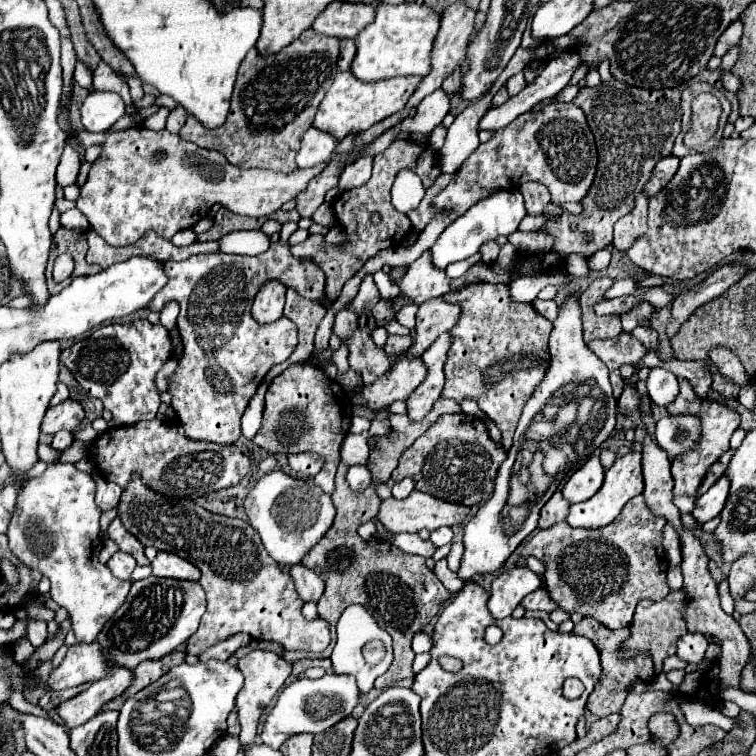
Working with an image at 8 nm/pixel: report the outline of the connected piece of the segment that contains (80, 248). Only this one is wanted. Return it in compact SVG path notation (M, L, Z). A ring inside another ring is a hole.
M61 227L55 235L53 235L57 249L53 251L53 255L61 255L61 253L69 253L75 261L75 271L71 275L79 277L79 275L95 275L101 271L101 267L97 265L89 265L85 261L85 251L87 251L87 233L85 231L73 231L73 229L65 229Z

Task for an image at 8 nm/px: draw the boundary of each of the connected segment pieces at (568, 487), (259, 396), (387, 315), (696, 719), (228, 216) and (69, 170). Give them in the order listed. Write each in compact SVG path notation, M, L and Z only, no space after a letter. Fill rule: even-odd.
M591 457L581 469L577 469L563 487L563 497L569 503L581 503L597 493L603 483L603 467L599 457Z
M261 383L257 387L257 393L251 397L243 419L241 419L241 429L243 429L243 437L245 439L253 439L261 427L261 417L263 417L263 397L267 391L267 383Z
M380 300L379 303L377 303L377 305L375 305L375 307L372 309L372 314L381 324L381 326L384 325L385 320L395 317L393 309L386 302L387 301L385 300Z
M685 699L685 703L681 705L681 709L683 709L685 721L689 725L707 725L707 723L713 723L713 725L725 729L725 731L733 731L733 727L737 727L737 719L725 717L711 703L701 703L697 699Z
M223 207L217 209L215 217L213 217L213 227L203 233L203 235L197 235L197 241L219 241L223 235L231 233L231 231L239 231L239 229L259 229L259 225L263 223L265 219L253 219L253 217L241 217L241 215L233 215L233 211L225 211Z
M67 143L65 151L63 151L63 157L61 157L61 163L57 167L57 183L59 185L71 185L71 183L75 183L77 175L79 175L79 167L81 167L79 153Z

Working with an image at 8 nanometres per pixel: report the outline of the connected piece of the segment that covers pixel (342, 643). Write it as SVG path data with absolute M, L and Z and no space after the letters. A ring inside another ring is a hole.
M353 605L353 607L345 609L345 611L341 613L339 621L337 621L337 643L335 643L335 649L333 649L333 653L331 653L333 673L337 673L337 675L353 675L355 681L357 681L357 687L359 687L361 695L365 695L365 693L369 693L369 691L373 689L373 681L389 669L391 661L393 661L393 651L391 651L391 637L389 637L389 633L383 631L383 629L379 629L379 625L377 625L375 619L367 613L365 607ZM371 639L381 639L381 641L385 643L385 647L387 647L385 659L383 659L381 663L377 663L377 665L367 665L365 659L363 659L363 655L361 655L363 645L365 645L367 641L371 641Z

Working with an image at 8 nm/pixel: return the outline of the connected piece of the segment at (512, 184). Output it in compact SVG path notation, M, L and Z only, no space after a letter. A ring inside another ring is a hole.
M549 103L541 111L527 111L521 115L521 119L515 119L509 123L509 127L503 127L501 131L495 131L493 137L487 143L481 143L459 167L457 179L451 181L437 197L435 205L445 209L447 215L435 217L417 237L417 241L411 247L391 247L385 251L379 251L375 257L371 257L363 269L349 279L341 291L340 296L333 302L332 308L327 310L327 315L319 323L319 329L315 333L315 351L311 357L313 365L319 365L317 355L323 353L329 347L331 327L333 327L335 313L343 310L355 297L359 285L365 273L375 273L383 265L399 267L399 265L411 265L425 249L429 249L441 231L457 217L461 217L473 203L479 199L485 199L491 195L491 191L507 191L517 189L525 181L539 181L543 183L551 193L553 205L563 205L568 202L580 202L585 199L585 193L589 193L589 187L593 185L597 171L597 147L593 133L587 125L587 119L579 107L573 103Z

